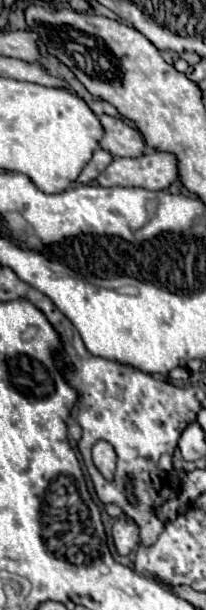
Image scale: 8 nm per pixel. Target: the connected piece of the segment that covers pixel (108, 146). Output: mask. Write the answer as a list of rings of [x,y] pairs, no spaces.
[[[101,115],[99,117],[105,137],[101,139],[101,147],[115,157],[139,157],[145,151],[145,141],[143,135],[127,125],[123,119],[111,117],[111,115]]]

